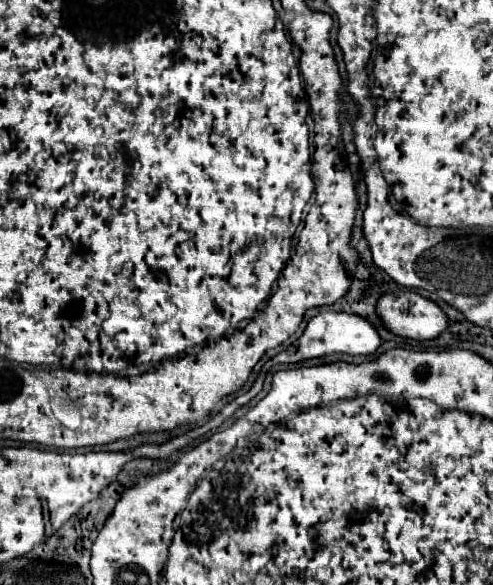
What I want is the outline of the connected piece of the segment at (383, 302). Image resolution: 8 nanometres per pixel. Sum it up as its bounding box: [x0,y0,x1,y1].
[378,291,450,341]

